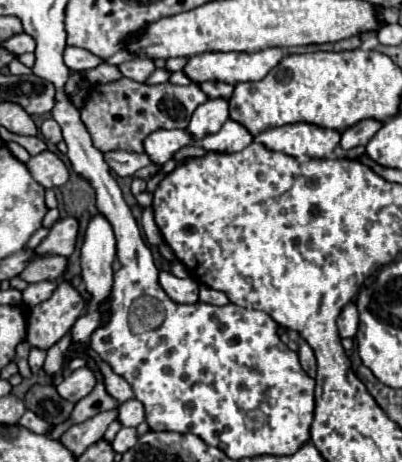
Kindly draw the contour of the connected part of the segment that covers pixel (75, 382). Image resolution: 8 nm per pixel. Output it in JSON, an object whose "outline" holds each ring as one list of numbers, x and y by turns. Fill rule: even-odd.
{"outline":[[79,368,73,370,67,378,63,378,61,384,57,384,57,392,61,398,69,400,69,402,79,402,81,398,85,398,95,386,95,376,89,368]]}

